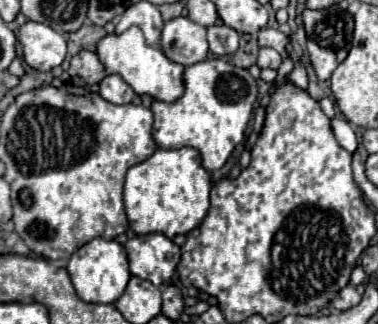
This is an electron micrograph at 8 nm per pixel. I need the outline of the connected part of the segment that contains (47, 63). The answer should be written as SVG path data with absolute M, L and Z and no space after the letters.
M28 20L18 30L18 40L22 44L24 62L30 68L48 72L64 62L66 40L62 34L52 30L46 24Z

